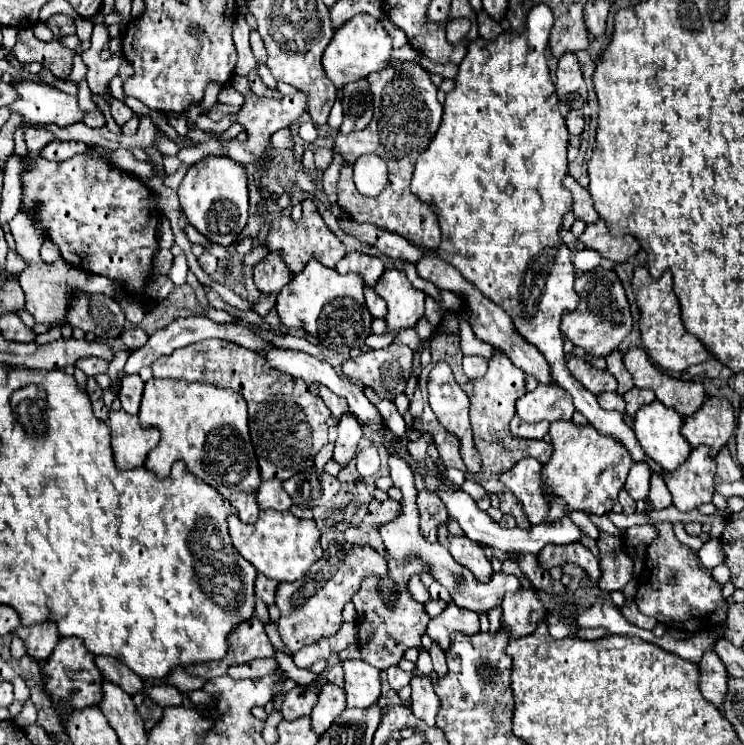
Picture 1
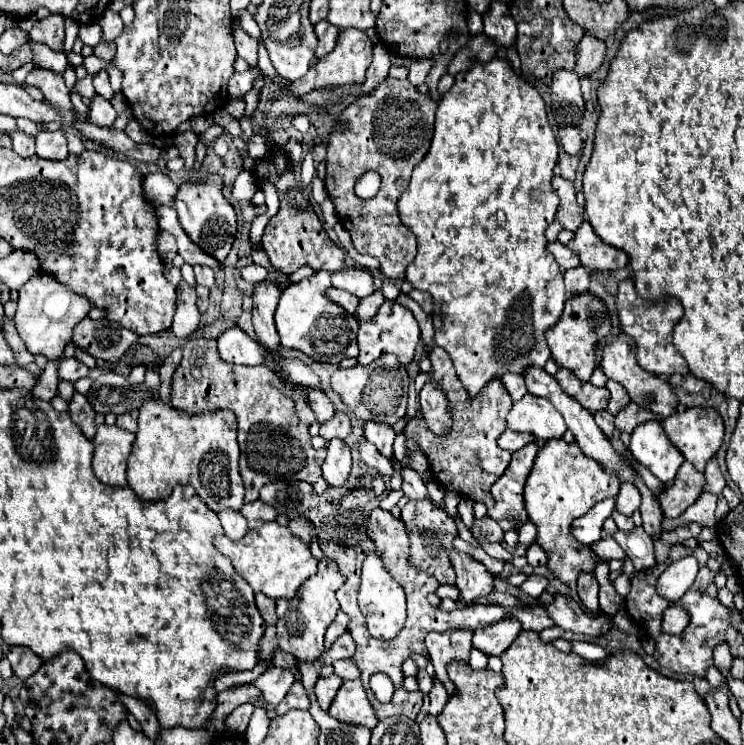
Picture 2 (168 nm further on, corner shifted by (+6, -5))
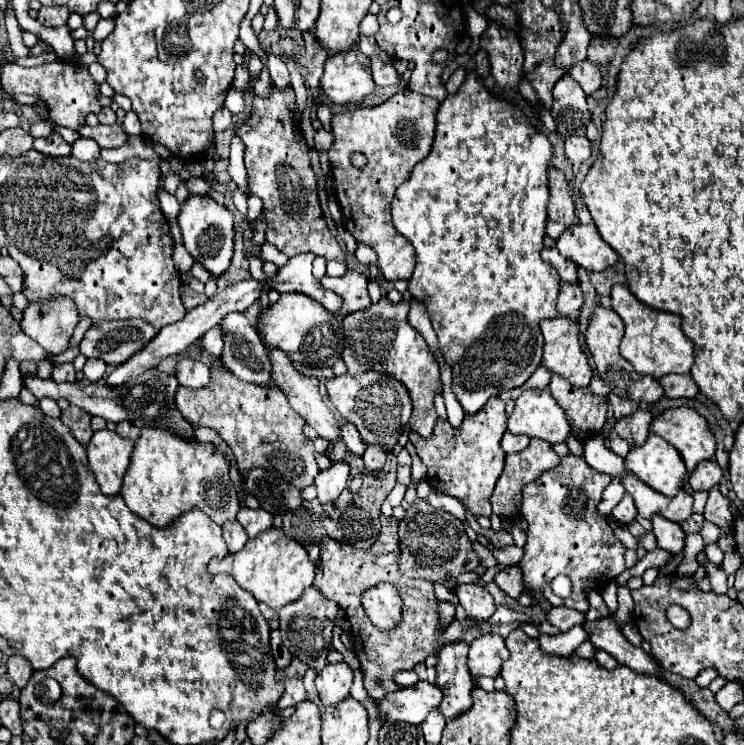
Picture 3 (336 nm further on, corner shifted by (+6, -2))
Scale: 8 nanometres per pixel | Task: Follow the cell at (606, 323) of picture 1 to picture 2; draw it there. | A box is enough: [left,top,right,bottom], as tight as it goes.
[546,292,612,382]

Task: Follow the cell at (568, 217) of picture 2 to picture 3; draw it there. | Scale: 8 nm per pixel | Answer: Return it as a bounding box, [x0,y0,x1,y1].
[548,167,576,227]

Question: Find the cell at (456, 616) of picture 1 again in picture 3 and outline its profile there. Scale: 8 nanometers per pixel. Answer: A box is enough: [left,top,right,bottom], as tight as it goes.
[436,641,472,719]

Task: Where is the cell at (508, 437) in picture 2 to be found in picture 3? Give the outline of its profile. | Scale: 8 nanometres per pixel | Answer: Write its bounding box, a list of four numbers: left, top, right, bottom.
[502,431,530,453]

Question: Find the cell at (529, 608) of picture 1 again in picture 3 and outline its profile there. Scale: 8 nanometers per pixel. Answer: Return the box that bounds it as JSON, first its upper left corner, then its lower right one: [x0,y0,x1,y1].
[468,633,508,677]

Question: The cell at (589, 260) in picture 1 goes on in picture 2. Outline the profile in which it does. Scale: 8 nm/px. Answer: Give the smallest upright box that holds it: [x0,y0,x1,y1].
[564,266,590,296]

